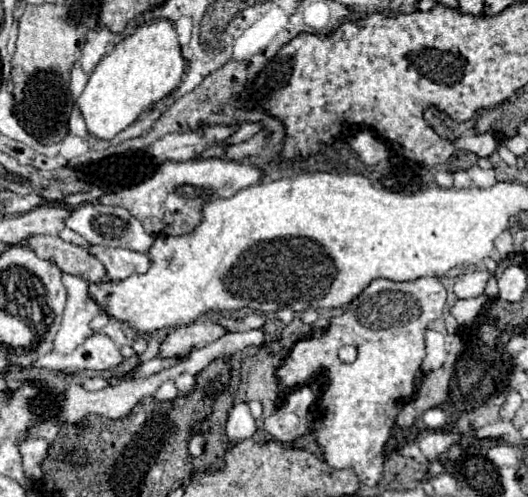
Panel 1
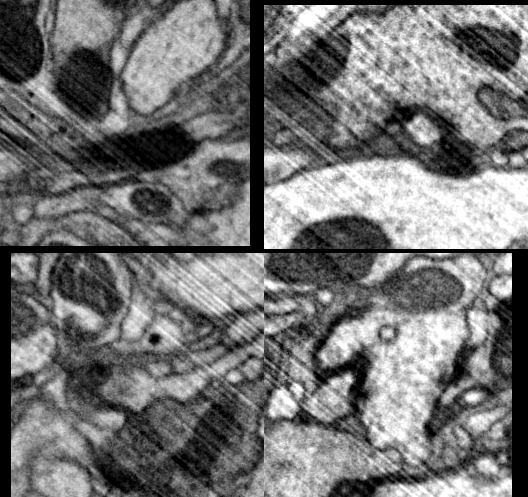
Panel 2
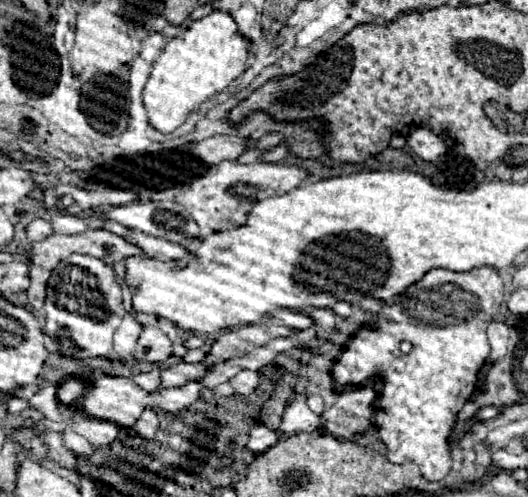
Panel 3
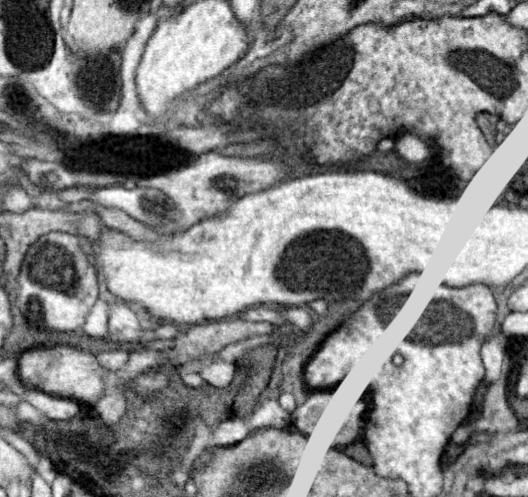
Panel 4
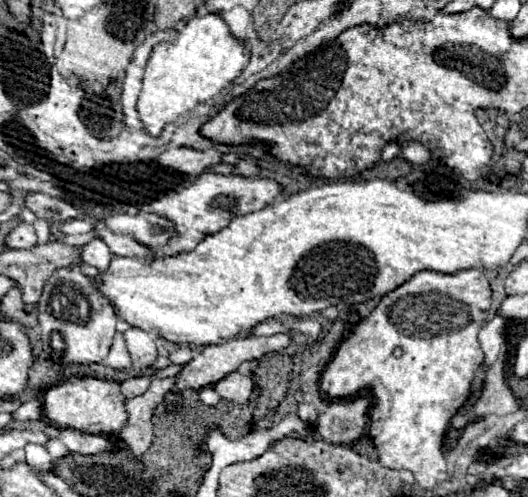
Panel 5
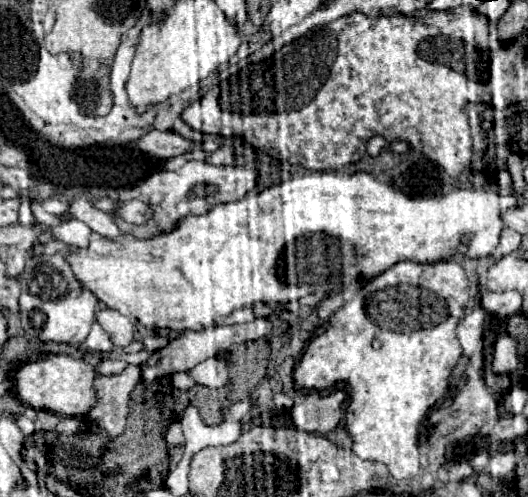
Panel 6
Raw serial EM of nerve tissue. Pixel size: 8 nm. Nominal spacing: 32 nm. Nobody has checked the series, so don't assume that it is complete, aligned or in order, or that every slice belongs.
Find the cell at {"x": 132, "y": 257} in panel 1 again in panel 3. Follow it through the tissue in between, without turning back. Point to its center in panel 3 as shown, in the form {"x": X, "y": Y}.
{"x": 177, "y": 257}

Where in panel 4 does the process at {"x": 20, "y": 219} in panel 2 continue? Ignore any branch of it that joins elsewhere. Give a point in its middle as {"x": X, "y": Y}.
{"x": 17, "y": 201}

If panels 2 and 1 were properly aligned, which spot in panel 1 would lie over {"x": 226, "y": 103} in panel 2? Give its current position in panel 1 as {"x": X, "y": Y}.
{"x": 187, "y": 127}

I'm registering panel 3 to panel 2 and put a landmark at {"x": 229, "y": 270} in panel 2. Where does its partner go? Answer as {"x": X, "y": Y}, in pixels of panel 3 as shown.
{"x": 222, "y": 283}

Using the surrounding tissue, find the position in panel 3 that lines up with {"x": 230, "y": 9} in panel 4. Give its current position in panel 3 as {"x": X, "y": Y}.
{"x": 234, "y": 20}

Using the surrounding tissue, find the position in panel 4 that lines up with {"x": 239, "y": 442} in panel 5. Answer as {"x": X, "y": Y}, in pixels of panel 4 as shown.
{"x": 218, "y": 426}

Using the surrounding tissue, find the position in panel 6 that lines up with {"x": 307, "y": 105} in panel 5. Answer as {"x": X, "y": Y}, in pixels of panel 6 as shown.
{"x": 294, "y": 94}

